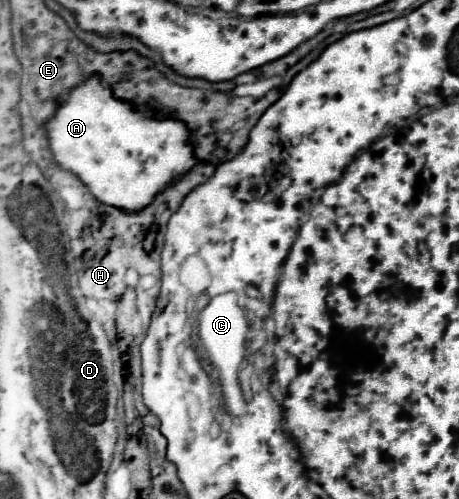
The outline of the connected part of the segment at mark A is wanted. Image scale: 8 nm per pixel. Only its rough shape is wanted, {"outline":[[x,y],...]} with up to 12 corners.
{"outline":[[97,75],[43,129],[101,205],[145,209],[197,165],[185,123]]}

